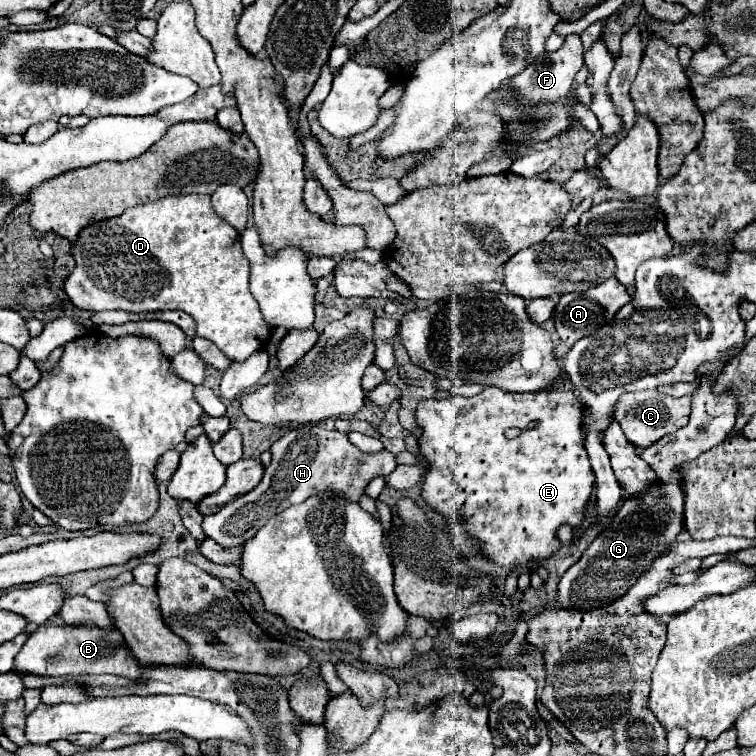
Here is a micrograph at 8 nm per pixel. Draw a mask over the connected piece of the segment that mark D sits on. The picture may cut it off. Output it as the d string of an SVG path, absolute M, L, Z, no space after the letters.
M172 195L132 207L118 217L92 223L90 227L84 227L76 243L72 243L72 257L76 267L66 277L64 291L78 309L124 309L132 313L180 309L194 317L198 325L196 335L216 343L216 347L232 361L248 359L254 351L266 347L270 339L272 329L266 327L258 303L248 289L250 267L240 247L240 233L214 215L210 195Z

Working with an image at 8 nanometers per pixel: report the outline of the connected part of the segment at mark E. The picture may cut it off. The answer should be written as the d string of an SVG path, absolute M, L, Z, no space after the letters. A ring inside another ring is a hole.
M564 375L558 383L552 383L546 389L540 389L536 393L504 393L498 387L484 387L482 393L474 395L474 397L448 397L448 399L426 399L420 401L418 409L416 409L416 425L420 427L420 439L418 439L418 447L420 447L420 455L424 457L424 461L428 463L426 475L424 475L424 485L422 485L422 499L438 513L448 515L450 519L450 527L452 533L454 527L458 523L466 523L468 535L474 537L478 543L482 543L480 555L498 563L500 567L506 567L512 575L520 577L522 573L534 573L536 563L552 557L554 553L560 551L562 543L556 537L556 531L560 525L570 525L572 529L578 529L582 525L582 517L588 509L588 501L590 501L590 493L594 487L594 475L592 475L592 467L588 463L588 453L584 451L584 435L580 431L580 415L584 415L582 407L580 407L580 399L576 395L576 389L572 385L572 381L568 379L568 375ZM510 427L518 427L522 429L522 435L516 439L506 439L504 431Z

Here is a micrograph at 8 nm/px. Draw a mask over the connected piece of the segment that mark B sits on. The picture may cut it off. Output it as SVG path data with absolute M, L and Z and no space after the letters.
M40 625L24 643L16 657L14 669L20 675L40 675L40 677L68 677L84 673L110 673L140 681L140 665L130 655L128 645L116 625L102 629L84 625Z

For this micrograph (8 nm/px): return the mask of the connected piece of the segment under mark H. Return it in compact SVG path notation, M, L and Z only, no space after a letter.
M306 425L296 427L270 447L272 463L266 467L262 481L248 495L242 495L230 503L226 503L218 513L206 515L202 529L206 537L214 539L220 547L232 549L250 541L272 515L278 515L282 509L298 505L312 495L320 495L324 491L338 491L348 497L348 501L358 503L366 485L374 477L388 477L396 469L396 457L382 449L378 453L362 453L356 449L346 433L336 429L324 429L322 425Z

